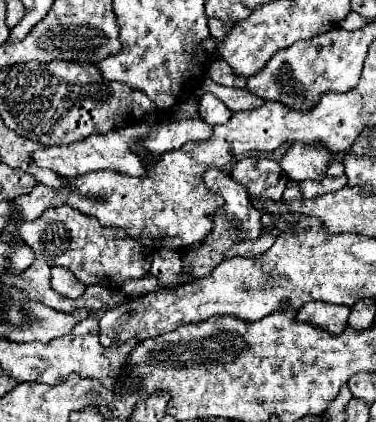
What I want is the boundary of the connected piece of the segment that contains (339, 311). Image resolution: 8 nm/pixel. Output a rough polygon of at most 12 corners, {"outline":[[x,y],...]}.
{"outline":[[303,305],[297,319],[309,321],[333,335],[347,325],[349,309]]}

